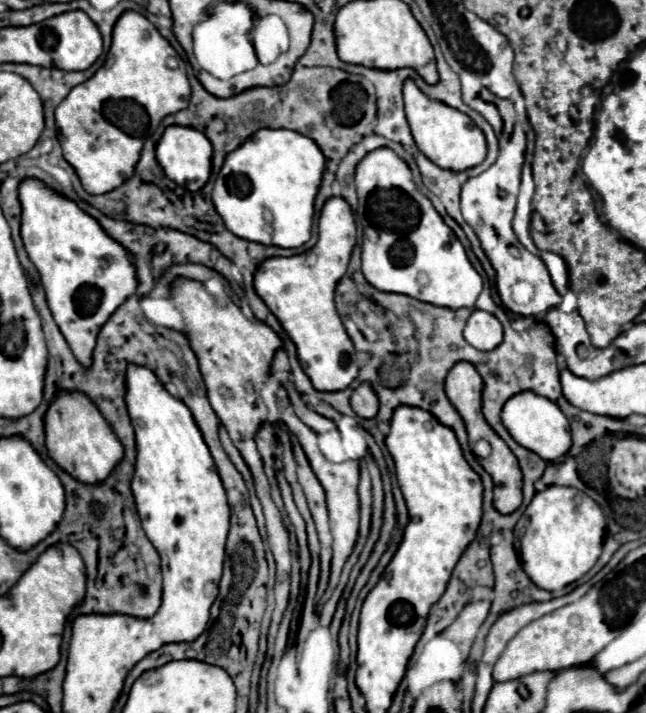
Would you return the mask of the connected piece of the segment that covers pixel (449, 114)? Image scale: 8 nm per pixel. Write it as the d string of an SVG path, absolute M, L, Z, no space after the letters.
M412 79L404 83L404 105L406 105L406 119L412 129L412 137L418 149L438 167L448 171L464 171L476 167L486 157L486 139L484 133L476 127L476 123L458 109L452 109L444 103L428 99Z

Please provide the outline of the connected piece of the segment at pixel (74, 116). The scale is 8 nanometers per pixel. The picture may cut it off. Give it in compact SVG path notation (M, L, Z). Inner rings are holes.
M126 11L112 33L110 61L102 65L92 79L76 85L66 99L56 107L56 127L60 131L58 139L64 151L64 159L74 167L76 175L82 181L82 187L90 195L102 195L120 187L126 179L134 175L134 167L140 159L144 137L148 137L166 115L178 113L188 107L190 101L190 83L186 77L184 65L168 67L170 57L178 57L174 47L158 33L158 29L140 13Z

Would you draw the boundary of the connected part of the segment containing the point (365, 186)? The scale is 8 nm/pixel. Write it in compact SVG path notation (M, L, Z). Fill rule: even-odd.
M376 149L356 167L358 221L364 227L362 273L378 291L410 295L438 307L474 307L482 277L468 261L464 245L444 223L430 199L412 181L408 165L392 149Z

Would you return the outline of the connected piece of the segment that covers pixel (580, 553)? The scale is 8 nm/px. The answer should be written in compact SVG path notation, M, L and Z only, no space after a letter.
M550 485L536 493L514 527L514 547L522 569L546 591L562 589L586 575L602 553L606 519L600 505L574 487Z

